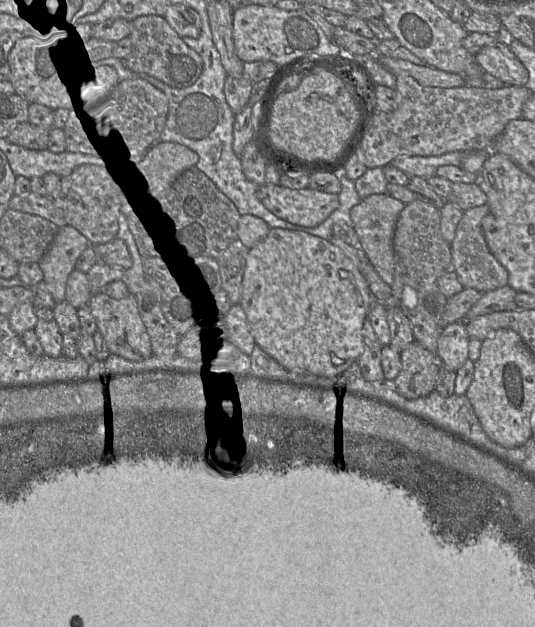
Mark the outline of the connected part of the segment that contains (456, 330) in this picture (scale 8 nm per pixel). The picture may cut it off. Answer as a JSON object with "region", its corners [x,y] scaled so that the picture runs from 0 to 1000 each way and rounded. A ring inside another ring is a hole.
{"region":[[[867,512],[830,520],[817,553],[824,585],[852,595],[869,576],[877,574],[877,542]]]}

